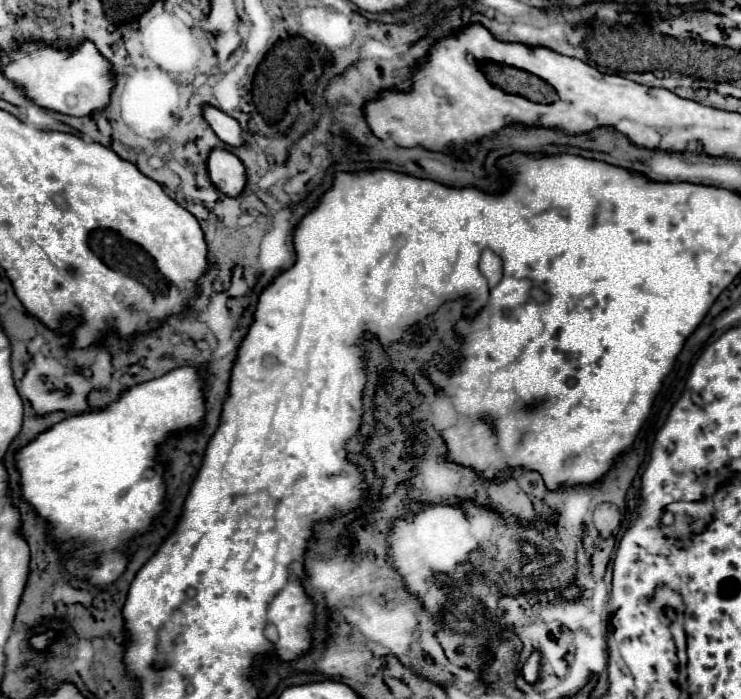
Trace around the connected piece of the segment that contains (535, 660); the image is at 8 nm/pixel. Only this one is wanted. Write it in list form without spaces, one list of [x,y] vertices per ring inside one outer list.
[[[537,652],[523,664],[521,672],[523,672],[527,682],[535,682],[539,678],[539,654]]]

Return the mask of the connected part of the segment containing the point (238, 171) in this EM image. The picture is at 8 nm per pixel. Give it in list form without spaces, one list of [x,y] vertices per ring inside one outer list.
[[[211,150],[207,158],[207,172],[211,182],[227,196],[239,196],[245,186],[245,168],[241,160],[229,150]]]

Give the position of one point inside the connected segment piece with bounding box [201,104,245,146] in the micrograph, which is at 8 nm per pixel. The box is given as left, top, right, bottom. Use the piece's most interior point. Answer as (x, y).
(226, 128)

